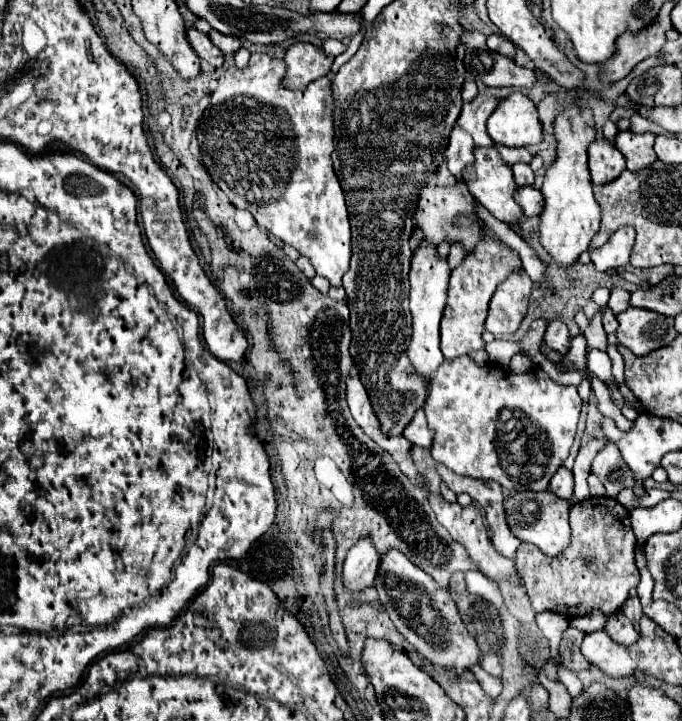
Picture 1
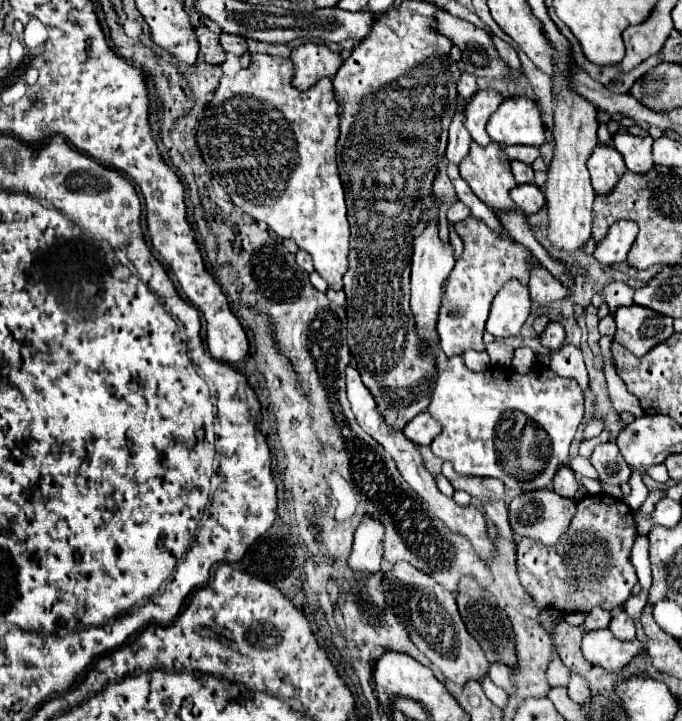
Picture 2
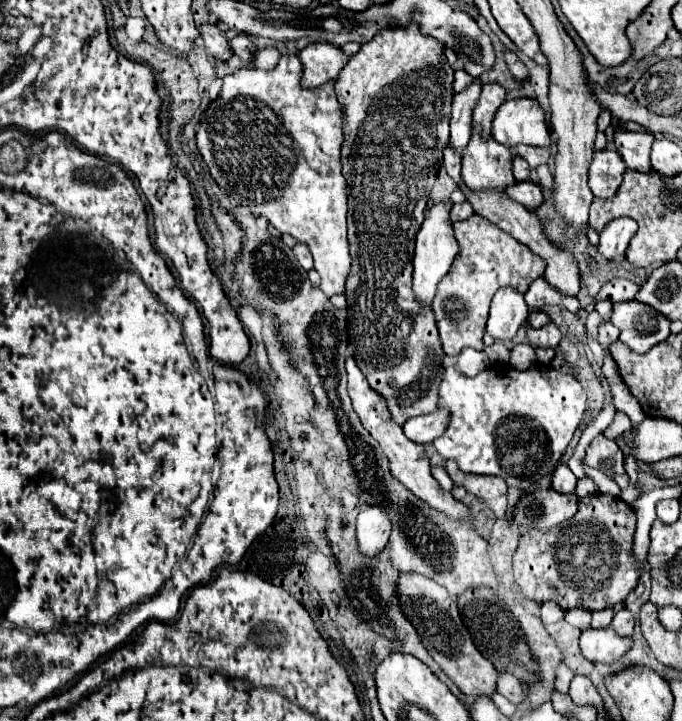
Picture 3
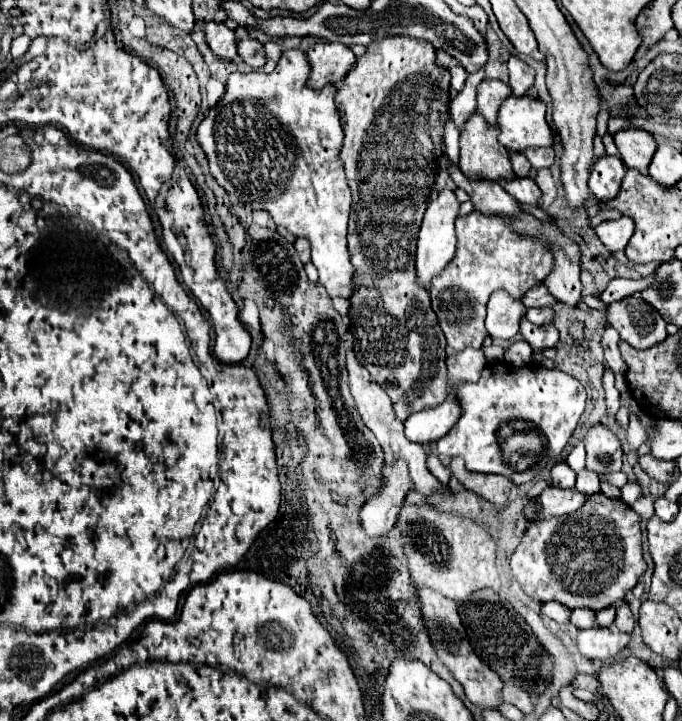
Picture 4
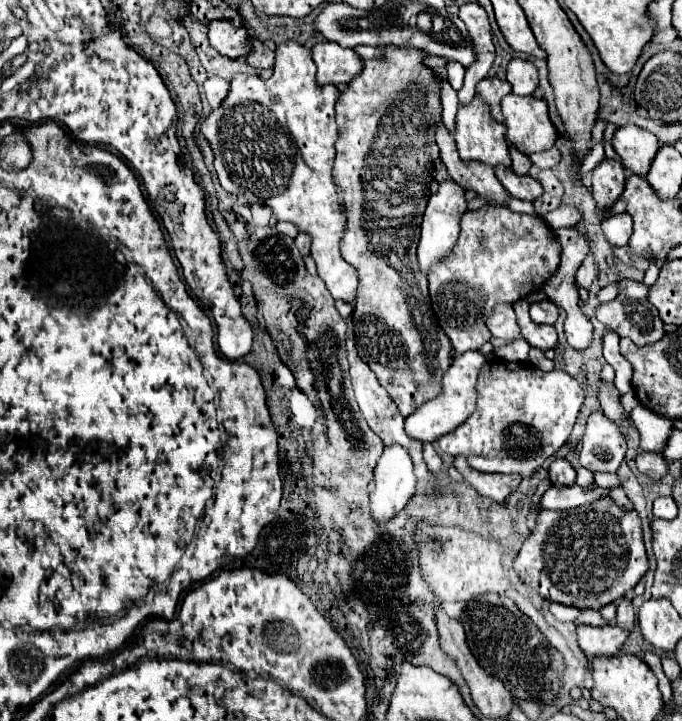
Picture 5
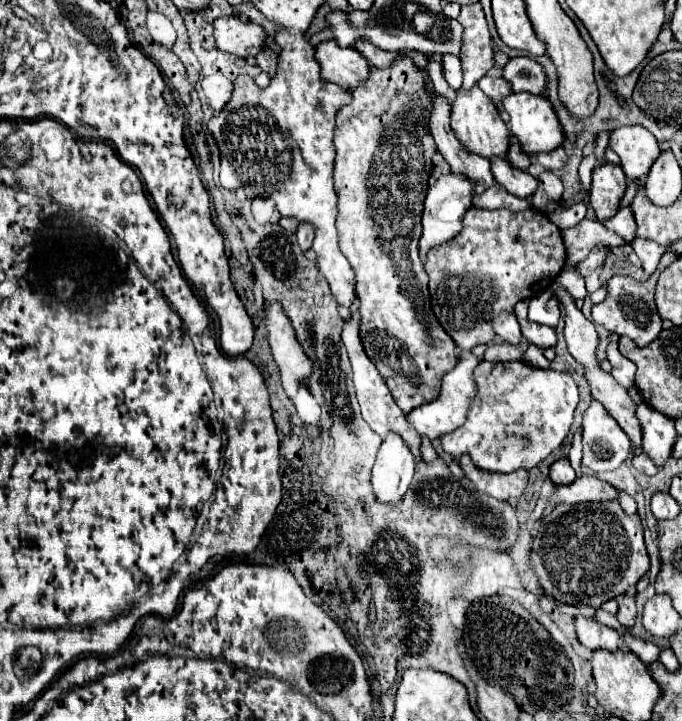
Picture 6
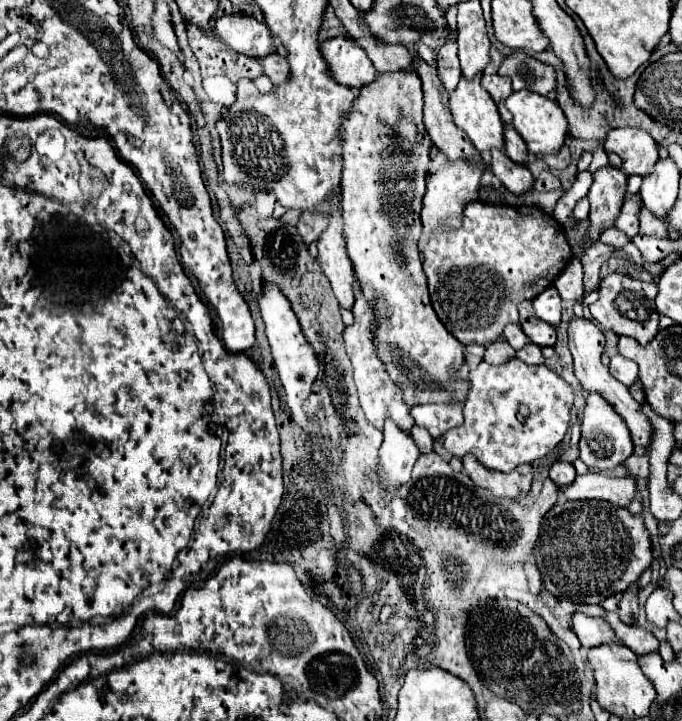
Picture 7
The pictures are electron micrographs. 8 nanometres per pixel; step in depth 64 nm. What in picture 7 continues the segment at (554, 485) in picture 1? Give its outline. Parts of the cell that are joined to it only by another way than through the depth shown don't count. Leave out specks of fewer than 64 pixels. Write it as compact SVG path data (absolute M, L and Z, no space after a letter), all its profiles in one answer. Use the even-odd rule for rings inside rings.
M554 462L554 464L550 466L550 478L552 478L552 482L554 482L556 486L564 488L564 486L570 486L570 482L574 482L576 470L574 470L574 466L568 464L568 462Z

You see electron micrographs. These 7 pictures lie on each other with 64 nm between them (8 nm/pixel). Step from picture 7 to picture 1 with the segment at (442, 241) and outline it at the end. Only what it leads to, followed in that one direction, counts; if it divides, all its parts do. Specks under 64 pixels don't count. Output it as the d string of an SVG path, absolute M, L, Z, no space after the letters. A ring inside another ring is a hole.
M482 234L476 248L462 260L458 268L452 270L448 300L446 300L446 308L440 322L440 338L442 338L440 348L444 358L458 358L468 354L470 350L484 348L482 332L484 332L484 320L488 314L488 302L494 290L498 288L498 284L502 284L508 278L508 274L518 272L520 266L522 266L520 256L512 248L508 248L506 244L498 240L494 242L490 234Z

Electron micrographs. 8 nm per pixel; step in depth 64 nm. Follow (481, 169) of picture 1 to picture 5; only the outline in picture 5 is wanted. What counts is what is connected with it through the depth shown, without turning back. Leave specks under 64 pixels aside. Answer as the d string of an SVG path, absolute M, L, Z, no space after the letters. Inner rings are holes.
M478 94L470 104L460 104L456 112L456 126L454 126L454 138L458 144L458 152L462 160L478 160L484 164L490 164L492 168L498 164L504 164L510 168L510 156L508 156L508 142L506 142L506 126L496 122L490 114L490 106Z

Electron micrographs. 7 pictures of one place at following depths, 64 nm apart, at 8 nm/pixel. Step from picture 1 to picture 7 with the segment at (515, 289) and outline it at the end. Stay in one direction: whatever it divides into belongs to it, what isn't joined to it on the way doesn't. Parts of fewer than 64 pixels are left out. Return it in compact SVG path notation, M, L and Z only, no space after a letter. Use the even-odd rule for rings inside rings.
M508 324L506 328L504 328L504 338L516 348L516 350L520 350L526 342L528 342L528 338L526 338L526 334L522 332L522 328L518 326L518 324Z

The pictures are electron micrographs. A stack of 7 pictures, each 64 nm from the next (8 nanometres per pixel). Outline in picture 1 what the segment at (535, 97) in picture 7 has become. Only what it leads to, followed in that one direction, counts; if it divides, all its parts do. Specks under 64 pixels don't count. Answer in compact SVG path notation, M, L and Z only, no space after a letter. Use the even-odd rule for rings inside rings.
M522 92L500 100L488 118L488 134L496 144L532 146L542 142L542 124L534 102Z

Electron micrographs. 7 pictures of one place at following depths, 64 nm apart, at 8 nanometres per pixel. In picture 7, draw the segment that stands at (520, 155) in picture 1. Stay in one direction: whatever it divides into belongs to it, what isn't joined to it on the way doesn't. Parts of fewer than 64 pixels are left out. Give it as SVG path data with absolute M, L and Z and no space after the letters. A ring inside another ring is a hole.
M562 146L562 150L558 154L552 154L552 156L544 156L544 162L548 164L548 168L566 168L570 164L570 148L568 146Z

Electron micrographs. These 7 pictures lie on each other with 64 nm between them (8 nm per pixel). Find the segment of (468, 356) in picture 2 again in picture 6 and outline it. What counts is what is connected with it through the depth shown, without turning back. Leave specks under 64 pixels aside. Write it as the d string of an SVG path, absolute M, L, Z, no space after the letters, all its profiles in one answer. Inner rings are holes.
M466 354L464 358L460 358L458 366L454 370L450 370L448 374L444 374L444 380L442 380L442 392L440 392L440 398L436 398L434 402L430 404L424 404L424 406L418 406L414 408L410 414L408 414L408 420L412 424L412 428L418 432L418 434L426 434L430 440L442 436L442 434L448 434L450 430L456 430L464 424L466 420L466 414L468 414L468 406L470 406L470 400L476 392L476 386L474 386L474 380L472 380L472 372L476 368L480 360L474 356L474 354Z

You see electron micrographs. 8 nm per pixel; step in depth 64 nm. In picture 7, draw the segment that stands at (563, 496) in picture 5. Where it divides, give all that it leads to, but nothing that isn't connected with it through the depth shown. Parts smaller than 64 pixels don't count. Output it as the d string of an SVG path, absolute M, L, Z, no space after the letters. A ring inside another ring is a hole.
M588 472L584 476L576 476L576 480L564 490L568 500L606 500L628 508L636 498L636 478L634 476L610 476L600 472Z

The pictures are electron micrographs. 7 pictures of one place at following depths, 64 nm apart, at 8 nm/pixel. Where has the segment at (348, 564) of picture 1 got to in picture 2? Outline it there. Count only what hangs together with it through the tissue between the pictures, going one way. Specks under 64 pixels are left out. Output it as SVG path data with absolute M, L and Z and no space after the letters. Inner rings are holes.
M366 516L360 520L354 532L354 550L350 554L350 568L358 572L378 572L382 562L382 540L386 528L374 516Z

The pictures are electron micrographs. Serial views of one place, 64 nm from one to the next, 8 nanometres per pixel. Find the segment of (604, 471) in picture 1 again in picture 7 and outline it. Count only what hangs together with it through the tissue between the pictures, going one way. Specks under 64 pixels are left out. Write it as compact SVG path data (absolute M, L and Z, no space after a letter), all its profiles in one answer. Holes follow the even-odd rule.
M592 392L586 398L584 414L582 414L582 438L580 438L580 460L594 470L612 470L614 466L622 464L634 452L632 436L626 422L614 410L614 406L604 400L600 394Z

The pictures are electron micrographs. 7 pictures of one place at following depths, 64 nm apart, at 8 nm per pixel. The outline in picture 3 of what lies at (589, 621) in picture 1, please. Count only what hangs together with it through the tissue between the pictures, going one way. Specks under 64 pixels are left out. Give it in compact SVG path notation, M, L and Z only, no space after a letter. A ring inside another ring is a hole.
M606 608L600 612L592 612L592 628L604 628L611 623L614 616L613 608Z

